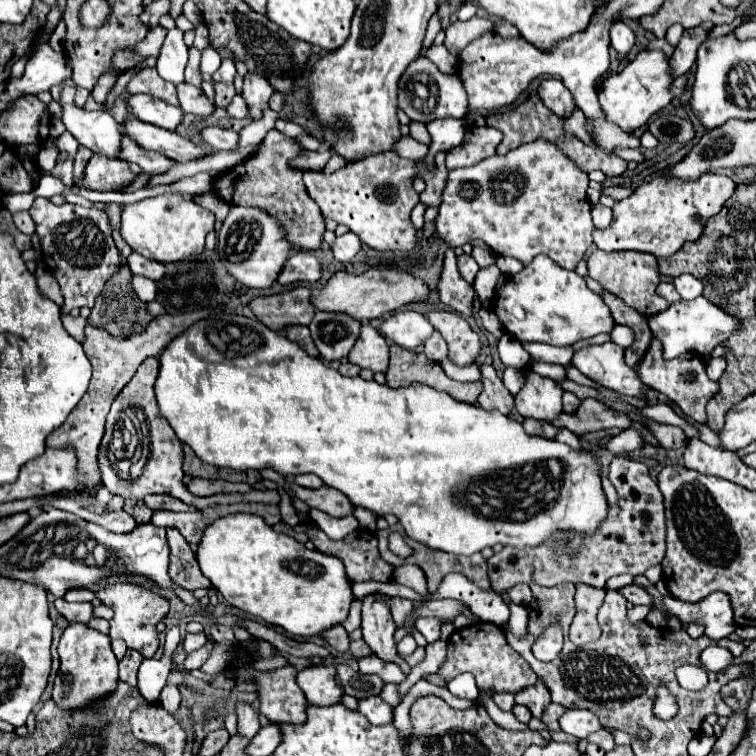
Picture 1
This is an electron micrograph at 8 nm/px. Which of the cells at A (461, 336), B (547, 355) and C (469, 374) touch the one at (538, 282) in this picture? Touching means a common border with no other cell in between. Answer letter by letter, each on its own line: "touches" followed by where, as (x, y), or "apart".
A: apart
B: touches (546, 343)
C: apart

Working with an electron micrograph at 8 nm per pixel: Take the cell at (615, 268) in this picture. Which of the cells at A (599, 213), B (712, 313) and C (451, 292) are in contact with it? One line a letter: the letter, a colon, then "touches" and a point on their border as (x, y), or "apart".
A: apart
B: touches (658, 312)
C: apart

